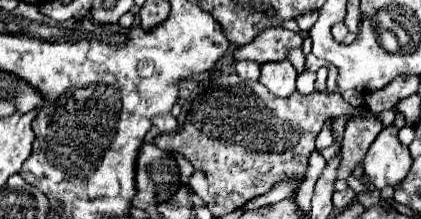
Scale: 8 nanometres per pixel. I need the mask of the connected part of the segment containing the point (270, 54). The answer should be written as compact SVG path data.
M268 27L260 35L256 35L248 45L242 45L234 51L236 61L282 61L292 47L300 47L302 37L296 31L286 31L282 27Z

